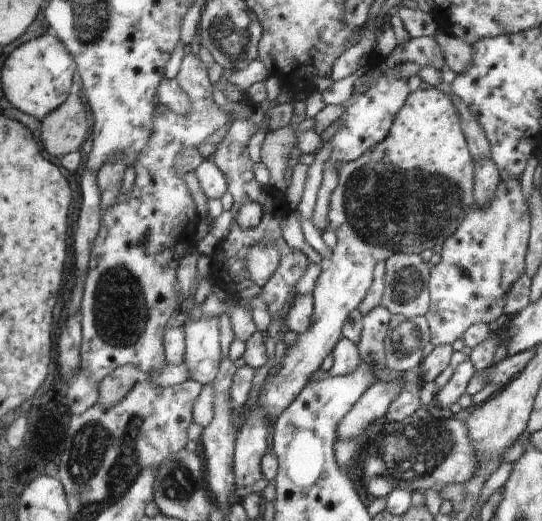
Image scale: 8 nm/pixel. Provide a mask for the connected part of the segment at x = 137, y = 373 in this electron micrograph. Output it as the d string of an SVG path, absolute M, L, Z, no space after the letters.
M131 364L115 368L99 383L99 404L103 406L103 409L119 404L131 391L131 388L145 376L147 375L143 371Z

